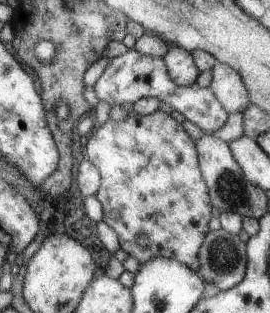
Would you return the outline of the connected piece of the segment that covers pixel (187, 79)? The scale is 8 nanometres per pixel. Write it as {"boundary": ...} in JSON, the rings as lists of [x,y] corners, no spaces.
{"boundary":[[[171,45],[163,60],[167,65],[169,76],[176,85],[182,87],[196,83],[201,71],[196,65],[194,56],[187,49]]]}

